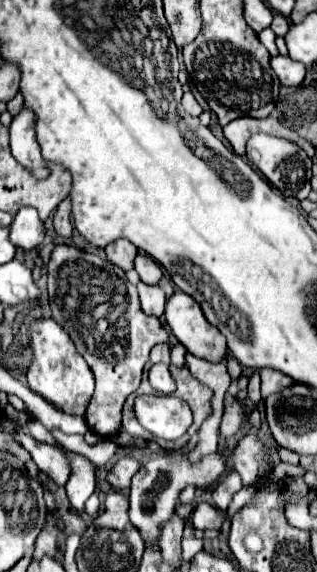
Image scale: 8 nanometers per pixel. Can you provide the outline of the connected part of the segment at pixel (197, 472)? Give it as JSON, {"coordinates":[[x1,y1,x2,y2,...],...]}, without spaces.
{"coordinates":[[175,451,173,457,167,455,153,455,149,457,141,469,133,475,131,481,131,509,129,509,129,519,131,523,141,531,143,539,159,539,159,523,167,521,177,505,179,491,185,485,195,485,195,487,209,487,213,485,221,475,225,473,225,459,215,453,199,463,191,463,187,457,187,451]]}

